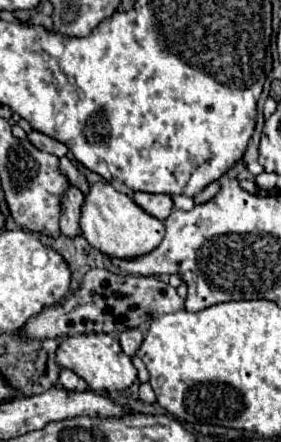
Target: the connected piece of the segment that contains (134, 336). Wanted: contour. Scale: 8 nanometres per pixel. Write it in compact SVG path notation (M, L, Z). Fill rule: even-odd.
M132 328L132 330L124 330L124 332L118 336L118 342L120 342L124 354L134 356L136 350L140 348L140 344L142 344L142 338L144 338L142 332L140 332L138 328Z

